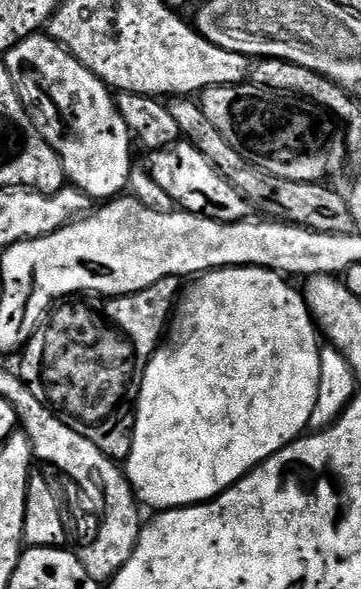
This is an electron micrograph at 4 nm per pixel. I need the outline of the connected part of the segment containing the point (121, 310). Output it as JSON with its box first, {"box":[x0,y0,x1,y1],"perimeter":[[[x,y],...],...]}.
{"box":[20,277,181,460],"perimeter":[[[166,277],[135,295],[81,293],[61,302],[24,348],[20,378],[74,433],[94,441],[111,459],[127,460],[140,386],[181,294],[181,280]]]}

